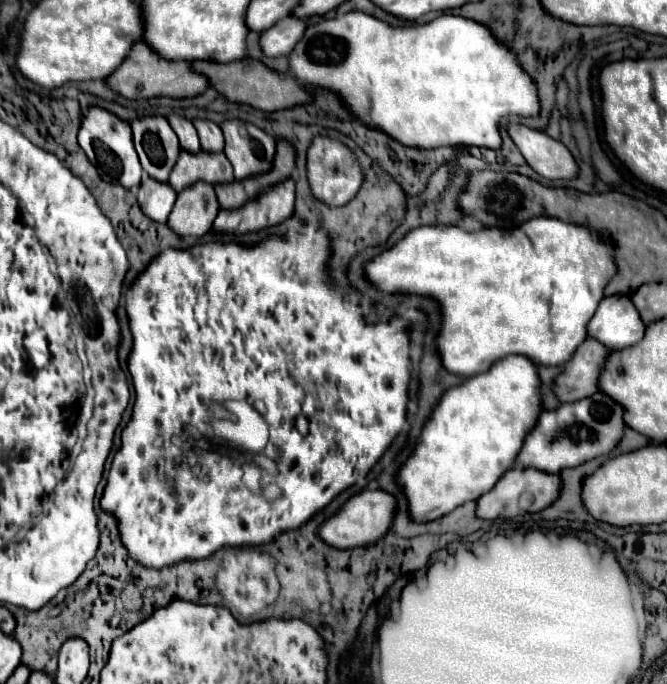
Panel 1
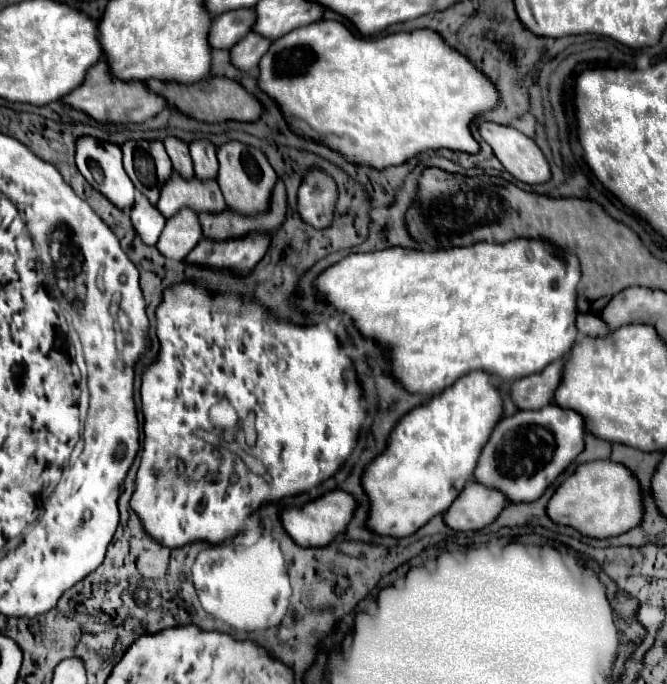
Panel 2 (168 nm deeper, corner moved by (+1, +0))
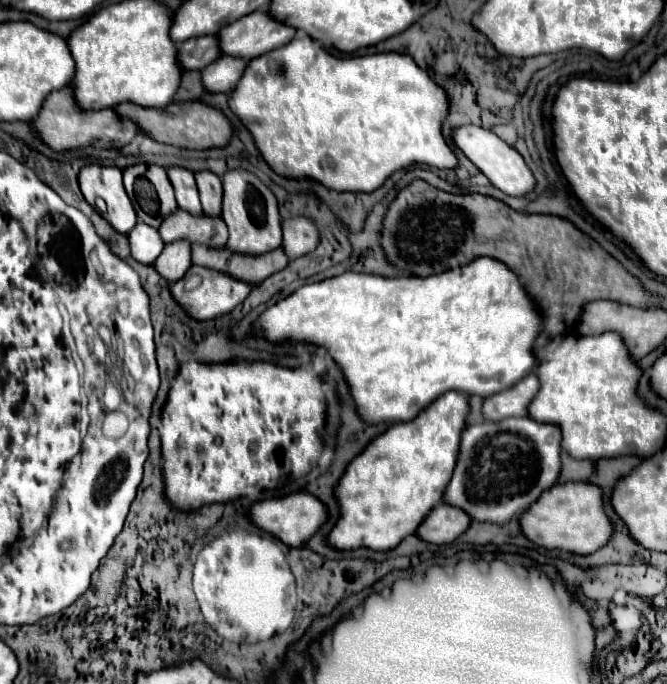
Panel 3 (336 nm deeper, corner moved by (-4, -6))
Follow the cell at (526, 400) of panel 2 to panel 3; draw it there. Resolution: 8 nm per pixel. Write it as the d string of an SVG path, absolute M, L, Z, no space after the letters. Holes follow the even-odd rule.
M533 373L515 383L511 389L495 393L483 401L483 417L487 421L499 421L507 417L525 417L527 405L535 397L539 381Z

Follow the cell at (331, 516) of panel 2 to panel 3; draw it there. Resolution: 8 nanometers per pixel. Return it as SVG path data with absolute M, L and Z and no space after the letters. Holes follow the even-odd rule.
M291 493L291 495L285 495L285 497L273 497L273 499L255 501L247 509L247 517L251 519L251 523L255 527L275 535L285 545L301 547L325 523L327 509L325 509L325 505L317 497L313 497L309 493Z

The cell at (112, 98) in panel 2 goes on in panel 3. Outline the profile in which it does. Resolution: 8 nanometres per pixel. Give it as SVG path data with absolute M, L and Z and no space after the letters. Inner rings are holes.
M63 87L61 91L53 91L51 95L47 95L39 115L31 121L31 127L35 129L37 137L57 153L73 151L83 145L93 145L99 149L121 149L123 145L127 145L131 141L131 137L135 137L139 133L135 123L131 123L129 119L119 119L113 109L81 111L75 105L69 87Z

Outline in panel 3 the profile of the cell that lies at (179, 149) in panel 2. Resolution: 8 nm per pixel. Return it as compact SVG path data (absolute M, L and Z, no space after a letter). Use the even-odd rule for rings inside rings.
M171 167L171 169L167 169L167 177L175 189L177 207L191 213L191 215L201 215L203 211L201 211L199 193L197 193L193 173L183 167Z

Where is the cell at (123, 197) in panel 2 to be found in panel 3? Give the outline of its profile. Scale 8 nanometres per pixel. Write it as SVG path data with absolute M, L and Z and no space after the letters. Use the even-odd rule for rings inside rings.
M83 167L79 173L79 187L91 207L95 207L97 197L105 201L103 219L107 219L115 231L127 235L135 227L137 215L123 189L121 171L117 167Z

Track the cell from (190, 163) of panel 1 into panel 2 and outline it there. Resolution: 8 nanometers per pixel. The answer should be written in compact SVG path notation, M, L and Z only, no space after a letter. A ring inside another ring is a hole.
M172 173L170 181L166 181L166 185L162 185L158 209L164 217L172 217L182 207L190 207L196 213L222 211L226 207L226 203L224 203L218 181L216 179L198 181L196 177L186 181L184 177L178 177L176 173Z

